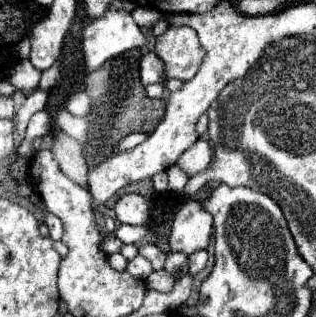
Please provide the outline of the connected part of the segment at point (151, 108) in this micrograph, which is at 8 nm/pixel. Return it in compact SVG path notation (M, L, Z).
M128 50L126 54L108 60L102 68L98 68L86 78L86 92L92 100L90 114L86 116L88 144L84 146L84 158L88 168L94 168L100 162L104 162L112 154L116 144L122 140L122 136L132 132L152 132L164 116L164 106L162 106L164 102L148 100L144 94L144 86L138 76L140 58L142 58L140 50Z

